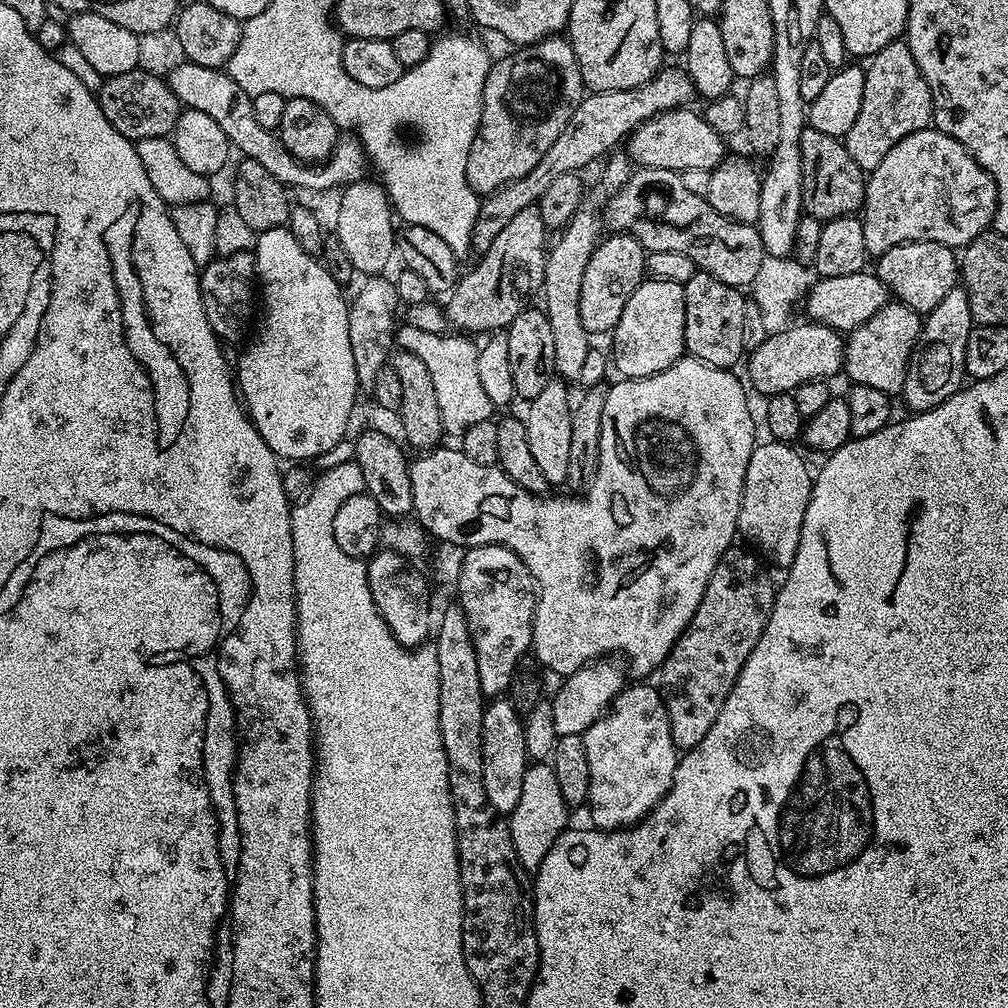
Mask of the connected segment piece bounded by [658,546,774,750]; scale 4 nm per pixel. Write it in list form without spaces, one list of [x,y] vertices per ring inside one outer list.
[[[733,547],[714,566],[694,618],[690,618],[686,630],[658,669],[658,684],[677,749],[693,748],[706,738],[706,730],[714,726],[714,718],[718,718],[772,612],[774,583],[766,573],[760,572],[761,561],[748,552]]]

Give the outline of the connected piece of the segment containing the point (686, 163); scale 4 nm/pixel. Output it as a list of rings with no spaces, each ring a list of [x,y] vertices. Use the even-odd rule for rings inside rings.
[[[688,106],[675,108],[640,124],[626,140],[626,152],[631,163],[642,168],[661,168],[678,173],[716,168],[726,156],[725,137],[719,136],[699,111],[692,110]]]

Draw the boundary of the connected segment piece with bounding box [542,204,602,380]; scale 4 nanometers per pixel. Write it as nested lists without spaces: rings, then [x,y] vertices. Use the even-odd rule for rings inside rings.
[[[590,204],[581,205],[574,218],[559,233],[560,238],[553,248],[549,249],[544,261],[544,283],[542,285],[542,306],[550,323],[550,334],[553,335],[555,373],[566,380],[579,379],[586,354],[592,347],[590,334],[581,325],[579,313],[579,295],[586,265],[600,241],[602,220],[599,213]]]

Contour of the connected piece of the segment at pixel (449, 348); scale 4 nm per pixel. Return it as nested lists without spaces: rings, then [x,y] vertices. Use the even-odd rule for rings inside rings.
[[[401,323],[396,329],[395,343],[401,349],[418,358],[422,358],[426,370],[430,370],[430,379],[434,382],[434,391],[438,397],[438,414],[442,418],[442,426],[450,437],[459,438],[464,435],[474,422],[493,419],[494,406],[482,381],[478,379],[478,348],[471,344],[464,334],[431,333],[418,330],[417,327]]]

